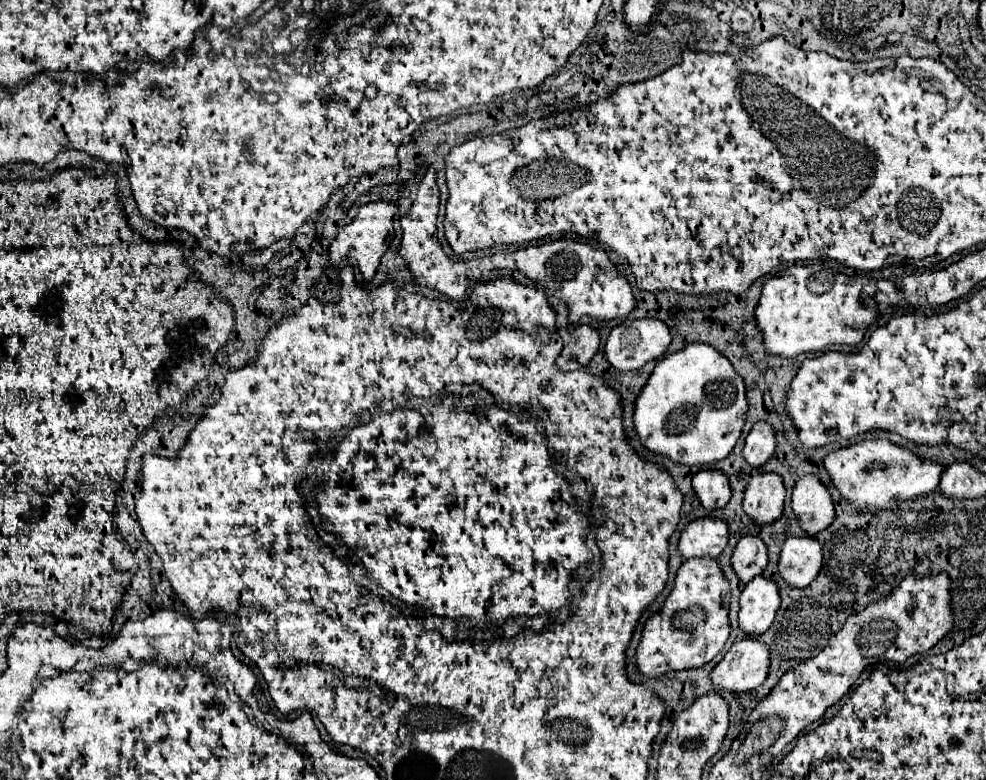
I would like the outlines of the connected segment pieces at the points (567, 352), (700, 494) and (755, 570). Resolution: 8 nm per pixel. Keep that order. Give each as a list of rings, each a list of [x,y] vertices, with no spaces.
[[[581,324],[575,326],[573,330],[561,330],[561,336],[563,336],[563,350],[557,356],[559,370],[571,372],[585,368],[599,348],[599,334],[593,328]]]
[[[701,470],[693,476],[693,492],[705,510],[723,508],[731,498],[729,480],[719,470]]]
[[[743,536],[731,554],[731,566],[743,584],[751,582],[767,566],[765,544],[755,536]]]

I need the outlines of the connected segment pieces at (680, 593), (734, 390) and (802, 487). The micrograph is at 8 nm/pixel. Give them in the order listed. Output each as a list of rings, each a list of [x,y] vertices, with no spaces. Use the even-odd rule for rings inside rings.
[[[685,560],[675,576],[673,590],[665,604],[643,626],[637,646],[637,670],[647,678],[661,678],[669,672],[697,668],[711,662],[729,638],[729,582],[723,578],[717,560]]]
[[[689,344],[687,348],[665,356],[649,376],[635,400],[633,428],[639,442],[653,454],[663,454],[677,464],[701,466],[723,460],[741,436],[747,418],[745,384],[731,362],[709,344]]]
[[[803,476],[797,480],[791,496],[791,508],[795,520],[807,536],[815,536],[817,532],[825,530],[835,518],[833,500],[827,488],[815,476]]]

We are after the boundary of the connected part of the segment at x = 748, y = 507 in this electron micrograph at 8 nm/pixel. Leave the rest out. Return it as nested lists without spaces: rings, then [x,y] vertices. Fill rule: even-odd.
[[[767,472],[757,474],[749,480],[743,498],[745,514],[757,522],[757,526],[765,526],[781,518],[785,502],[785,486],[779,474]]]

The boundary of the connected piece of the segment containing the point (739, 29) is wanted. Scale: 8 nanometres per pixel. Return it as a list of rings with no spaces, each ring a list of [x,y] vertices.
[[[736,7],[734,12],[737,14],[733,14],[733,32],[737,34],[749,32],[753,26],[753,16],[741,7]]]

